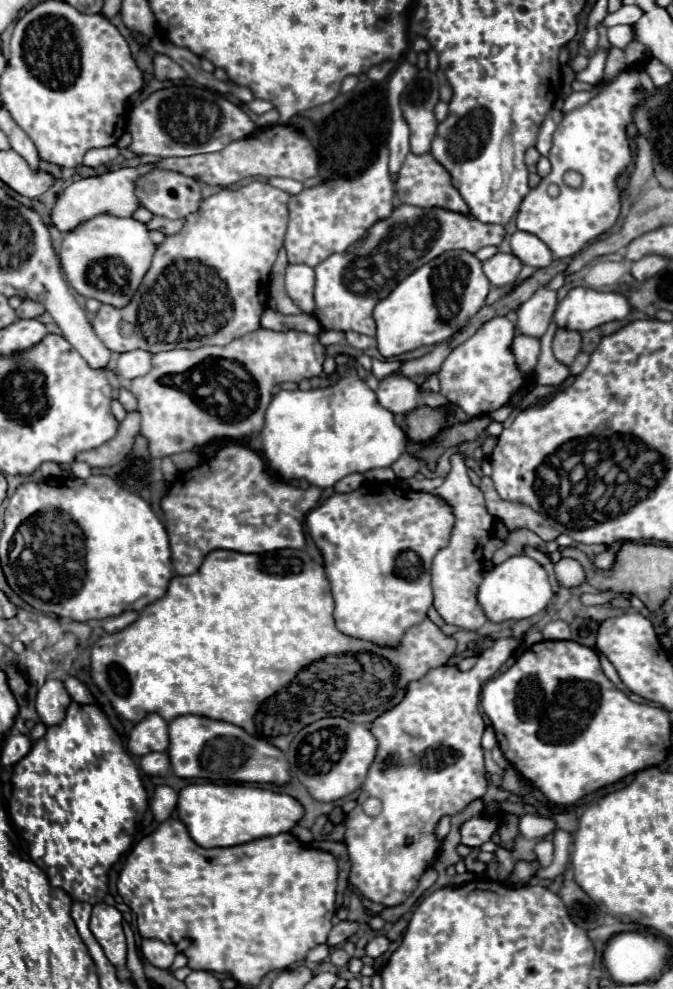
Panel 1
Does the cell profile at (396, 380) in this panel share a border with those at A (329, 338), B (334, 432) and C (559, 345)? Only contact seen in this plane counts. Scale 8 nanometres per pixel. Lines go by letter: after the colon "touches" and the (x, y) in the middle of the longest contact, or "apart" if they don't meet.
A: apart
B: touches (383, 406)
C: apart

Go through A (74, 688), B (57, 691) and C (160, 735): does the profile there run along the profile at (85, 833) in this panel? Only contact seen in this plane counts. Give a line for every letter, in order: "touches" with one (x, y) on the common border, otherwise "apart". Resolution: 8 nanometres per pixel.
A: touches (84, 704)
B: touches (64, 716)
C: touches (129, 751)

